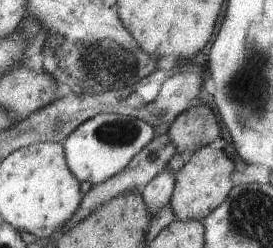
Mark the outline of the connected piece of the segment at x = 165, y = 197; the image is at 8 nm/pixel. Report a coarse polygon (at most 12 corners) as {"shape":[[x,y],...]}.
{"shape":[[165,169],[142,188],[153,216],[171,205],[176,173]]}

